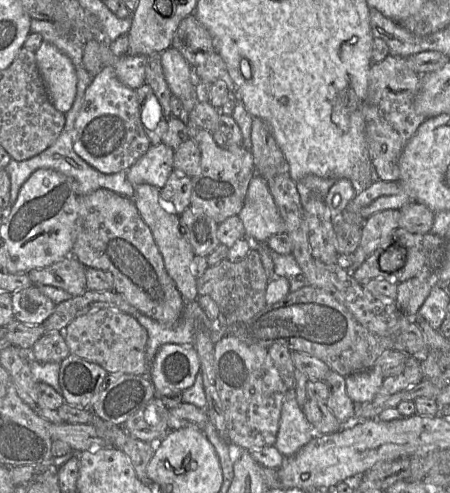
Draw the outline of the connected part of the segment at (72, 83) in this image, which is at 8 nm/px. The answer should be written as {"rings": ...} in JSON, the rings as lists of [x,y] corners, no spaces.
{"rings":[[[44,40],[35,51],[35,57],[51,103],[59,112],[67,113],[77,90],[77,75],[71,60]]]}

